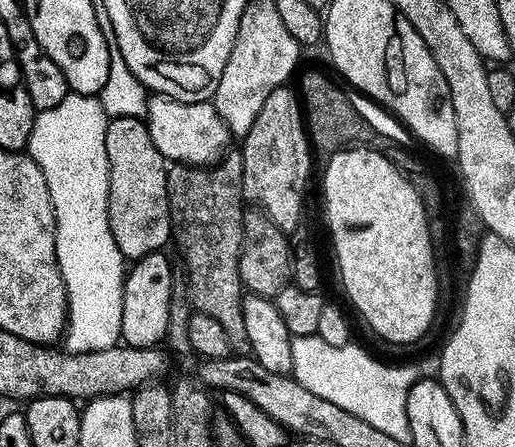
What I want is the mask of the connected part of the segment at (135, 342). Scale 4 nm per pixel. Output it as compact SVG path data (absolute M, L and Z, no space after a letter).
M165 250L153 251L133 260L126 272L126 283L122 286L122 337L121 342L128 347L158 347L167 338L169 329L169 305L174 299L173 287L176 272L170 268L170 259Z

